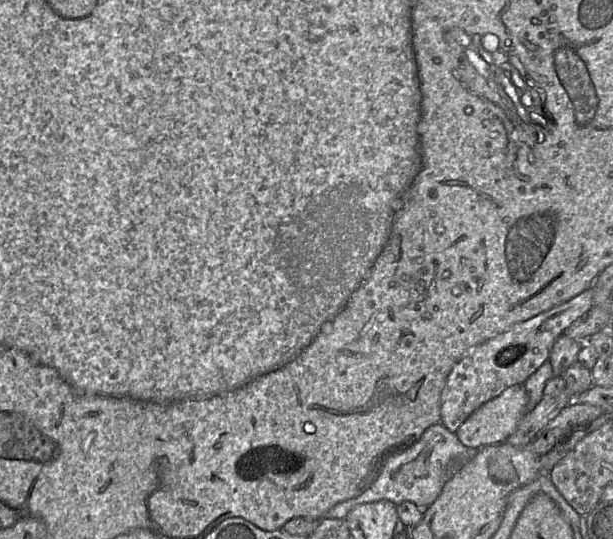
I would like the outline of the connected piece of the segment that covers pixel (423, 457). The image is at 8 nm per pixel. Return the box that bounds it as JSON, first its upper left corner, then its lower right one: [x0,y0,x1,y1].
[326,425,478,519]

